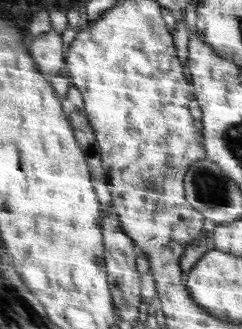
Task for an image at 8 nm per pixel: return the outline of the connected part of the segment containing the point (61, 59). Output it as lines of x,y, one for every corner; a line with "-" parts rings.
54,28
51,32
41,38
36,39
31,45
32,55
40,64
40,70
51,78
59,75
66,66
65,48
68,46
63,42
62,32
57,32

